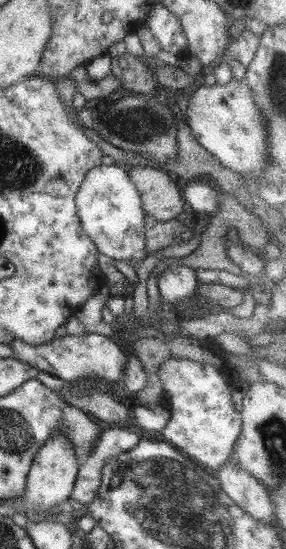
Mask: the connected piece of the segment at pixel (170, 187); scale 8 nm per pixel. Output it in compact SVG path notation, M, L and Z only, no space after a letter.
M135 165L128 170L129 178L135 185L140 196L141 206L145 215L152 216L158 221L168 221L181 212L184 200L181 193L179 181L174 178L167 170L162 170L154 165Z

